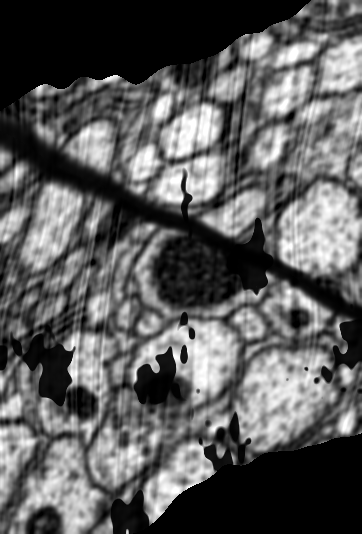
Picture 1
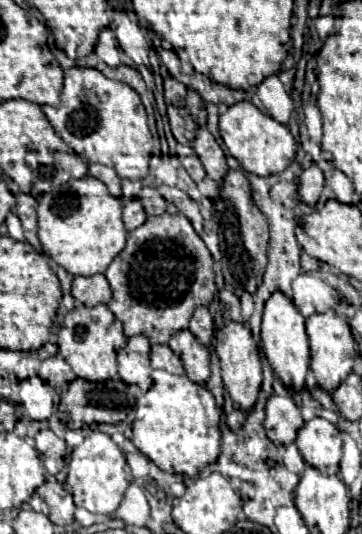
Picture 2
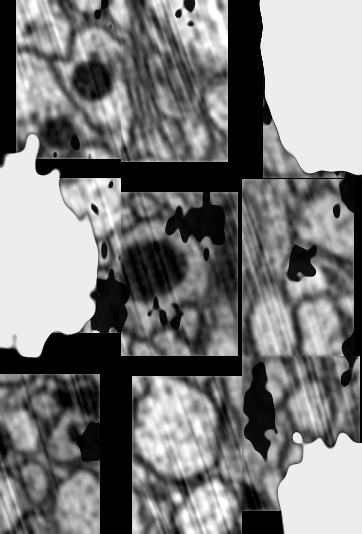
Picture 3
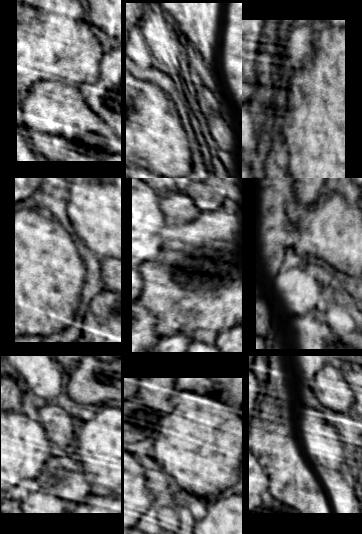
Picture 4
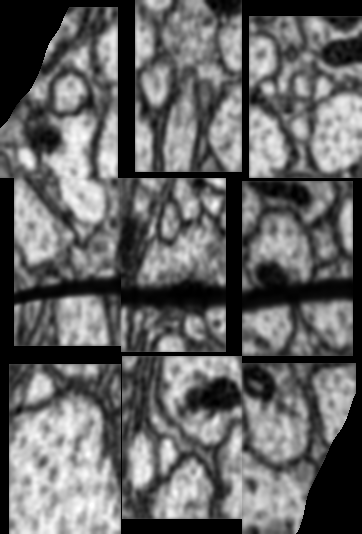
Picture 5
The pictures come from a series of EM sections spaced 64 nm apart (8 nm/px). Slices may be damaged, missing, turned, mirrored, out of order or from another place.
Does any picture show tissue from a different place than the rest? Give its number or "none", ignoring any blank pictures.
none

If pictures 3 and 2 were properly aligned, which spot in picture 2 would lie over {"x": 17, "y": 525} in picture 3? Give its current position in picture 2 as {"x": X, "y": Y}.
{"x": 32, "y": 493}

